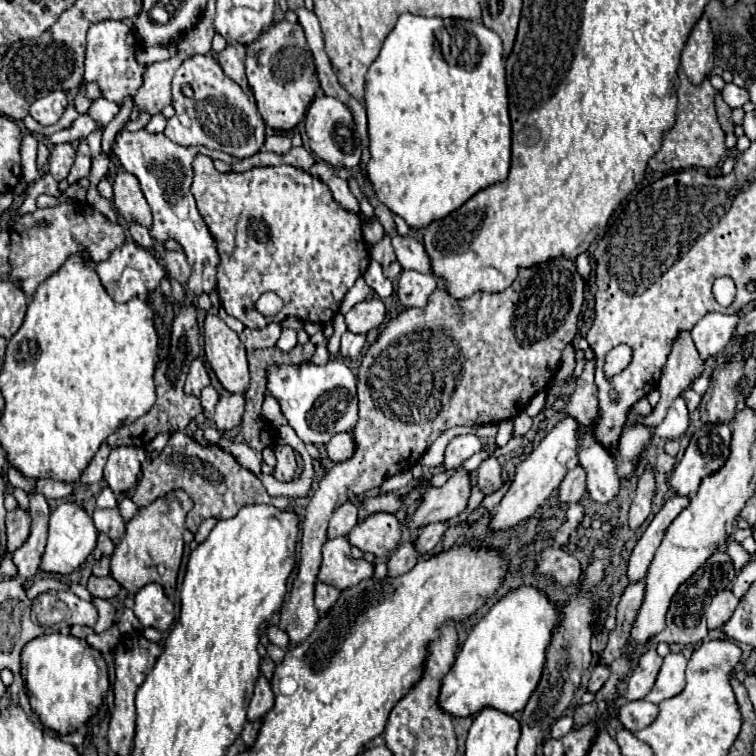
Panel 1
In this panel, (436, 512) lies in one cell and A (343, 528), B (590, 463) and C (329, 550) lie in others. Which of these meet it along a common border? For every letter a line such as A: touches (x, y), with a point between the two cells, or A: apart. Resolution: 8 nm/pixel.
A: apart
B: apart
C: apart

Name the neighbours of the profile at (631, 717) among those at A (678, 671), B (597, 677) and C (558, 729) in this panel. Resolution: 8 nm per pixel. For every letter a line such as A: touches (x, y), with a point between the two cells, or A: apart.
A: touches (650, 702)
B: apart
C: apart

